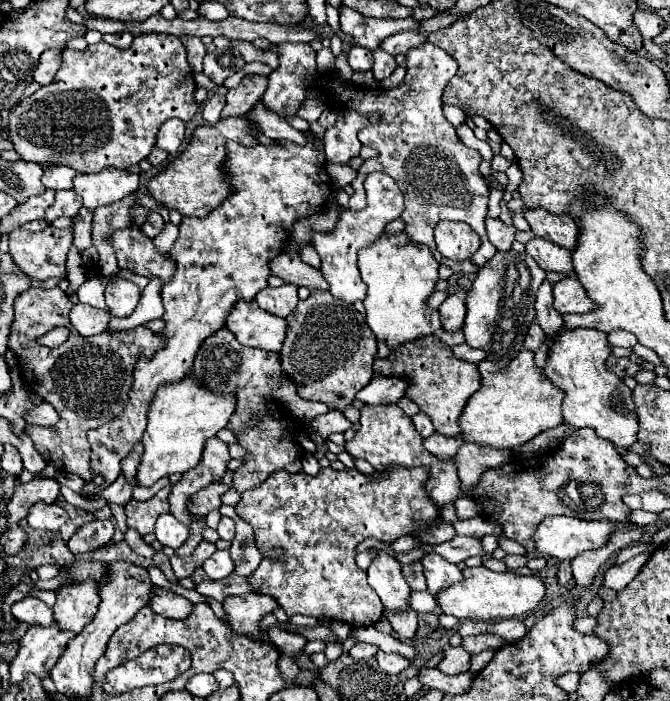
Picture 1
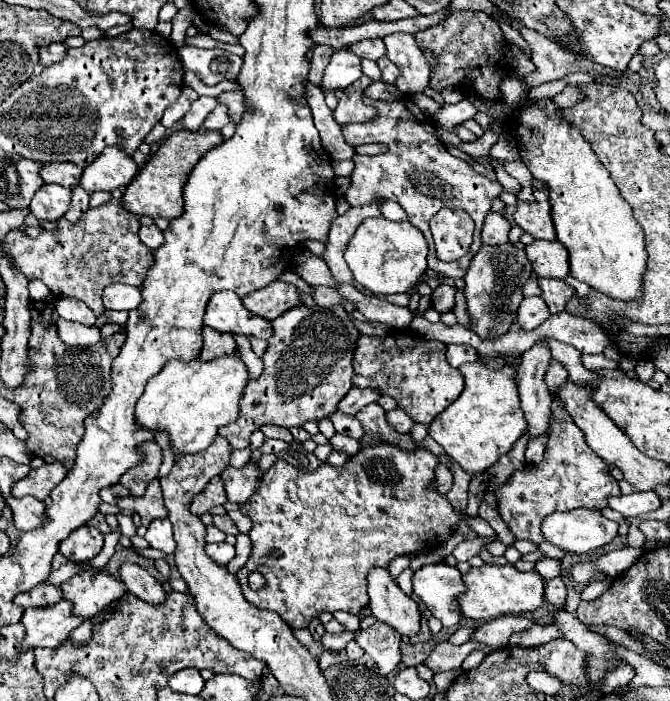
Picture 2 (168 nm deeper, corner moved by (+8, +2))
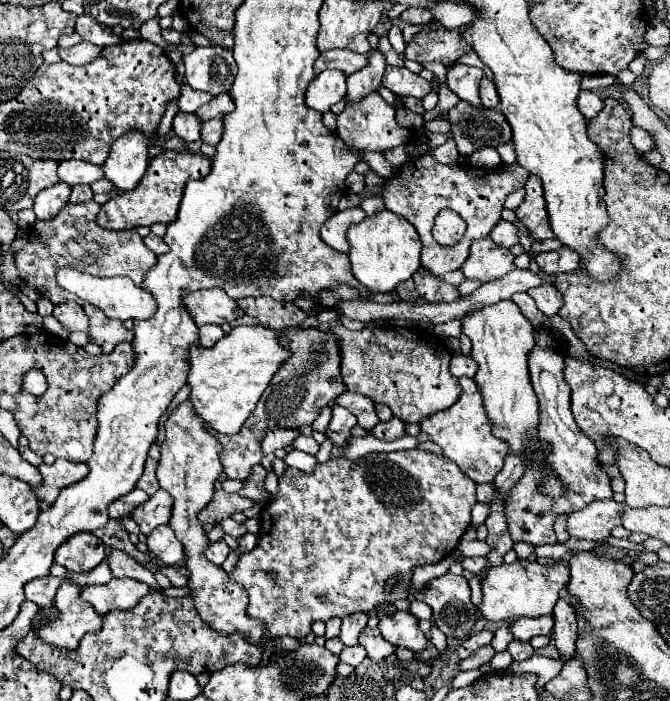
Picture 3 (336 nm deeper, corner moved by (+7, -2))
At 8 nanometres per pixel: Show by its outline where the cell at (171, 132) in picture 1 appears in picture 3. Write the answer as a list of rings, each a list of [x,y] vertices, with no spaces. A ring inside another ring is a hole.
[[[183,86],[177,104],[179,104],[179,110],[181,110],[181,112],[197,112],[197,110],[199,110],[203,104],[207,104],[211,98],[213,98],[211,94],[193,90],[191,86]]]

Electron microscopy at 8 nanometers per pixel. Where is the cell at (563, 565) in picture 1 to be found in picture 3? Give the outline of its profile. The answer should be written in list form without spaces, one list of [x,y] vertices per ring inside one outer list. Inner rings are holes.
[[[559,598],[555,604],[555,628],[553,628],[553,638],[555,638],[555,648],[563,654],[563,658],[569,658],[575,650],[577,642],[577,620],[575,620],[575,610],[569,606],[565,598]]]

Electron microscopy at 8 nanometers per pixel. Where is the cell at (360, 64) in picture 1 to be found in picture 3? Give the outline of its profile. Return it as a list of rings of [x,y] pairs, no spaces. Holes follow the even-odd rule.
[[[323,70],[307,88],[307,106],[317,112],[327,112],[335,102],[345,98],[345,80],[347,74],[341,74],[341,70]]]

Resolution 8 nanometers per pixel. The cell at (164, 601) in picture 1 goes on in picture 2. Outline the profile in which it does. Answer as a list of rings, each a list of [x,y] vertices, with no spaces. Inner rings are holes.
[[[124,562],[118,568],[118,576],[128,586],[128,592],[136,594],[144,602],[148,602],[148,604],[164,602],[166,592],[162,588],[162,584],[154,576],[150,576],[146,568],[142,568],[142,566],[134,564],[134,562]]]

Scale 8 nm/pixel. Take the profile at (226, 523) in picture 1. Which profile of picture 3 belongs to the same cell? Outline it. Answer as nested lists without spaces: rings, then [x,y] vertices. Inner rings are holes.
[[[225,518],[225,520],[221,520],[219,524],[223,526],[225,534],[231,534],[231,536],[235,536],[235,538],[241,538],[243,534],[247,534],[245,526],[239,524],[239,522],[235,522],[235,520],[231,520],[231,518]]]

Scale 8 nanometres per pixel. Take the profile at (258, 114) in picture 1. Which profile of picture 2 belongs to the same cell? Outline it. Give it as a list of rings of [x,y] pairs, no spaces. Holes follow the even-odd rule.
[[[234,90],[234,92],[224,92],[216,98],[220,104],[226,104],[228,106],[228,116],[232,122],[240,122],[242,118],[242,112],[246,110],[244,106],[244,96],[240,94],[240,90]]]

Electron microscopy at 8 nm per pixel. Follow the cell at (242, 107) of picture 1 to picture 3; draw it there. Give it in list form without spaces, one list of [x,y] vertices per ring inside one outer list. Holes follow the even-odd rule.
[[[219,118],[205,122],[201,126],[201,140],[207,144],[217,144],[221,140],[221,130],[223,130],[223,122]]]

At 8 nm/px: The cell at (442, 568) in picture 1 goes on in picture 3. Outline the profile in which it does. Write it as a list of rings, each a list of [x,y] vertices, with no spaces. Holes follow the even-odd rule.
[[[451,572],[433,578],[423,590],[421,600],[433,610],[435,626],[447,638],[467,638],[477,620],[477,608],[471,604],[471,590],[465,576]]]

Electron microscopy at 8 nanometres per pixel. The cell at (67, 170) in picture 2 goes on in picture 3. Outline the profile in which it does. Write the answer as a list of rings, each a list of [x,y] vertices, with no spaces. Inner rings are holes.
[[[65,160],[65,162],[61,162],[59,168],[57,168],[57,174],[59,174],[59,182],[65,182],[69,186],[93,184],[95,180],[103,178],[101,166],[81,162],[81,160]]]

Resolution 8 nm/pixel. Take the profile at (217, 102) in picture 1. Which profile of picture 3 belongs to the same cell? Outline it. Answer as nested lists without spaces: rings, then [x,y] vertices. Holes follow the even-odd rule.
[[[177,112],[173,120],[173,130],[177,136],[181,136],[185,142],[193,142],[201,138],[201,120],[195,114]]]

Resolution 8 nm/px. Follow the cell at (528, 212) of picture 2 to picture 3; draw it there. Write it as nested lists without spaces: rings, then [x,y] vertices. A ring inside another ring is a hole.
[[[529,176],[525,184],[527,196],[523,204],[515,210],[517,220],[531,232],[531,236],[537,242],[543,242],[547,238],[555,238],[551,226],[549,226],[549,216],[545,208],[545,198],[543,198],[543,184],[537,176]]]

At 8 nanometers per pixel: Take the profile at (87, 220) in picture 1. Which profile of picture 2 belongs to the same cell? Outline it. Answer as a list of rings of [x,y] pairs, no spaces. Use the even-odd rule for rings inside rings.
[[[80,186],[72,188],[70,208],[68,208],[68,214],[64,214],[64,216],[66,216],[70,222],[76,222],[86,210],[88,210],[88,192],[84,192]]]

